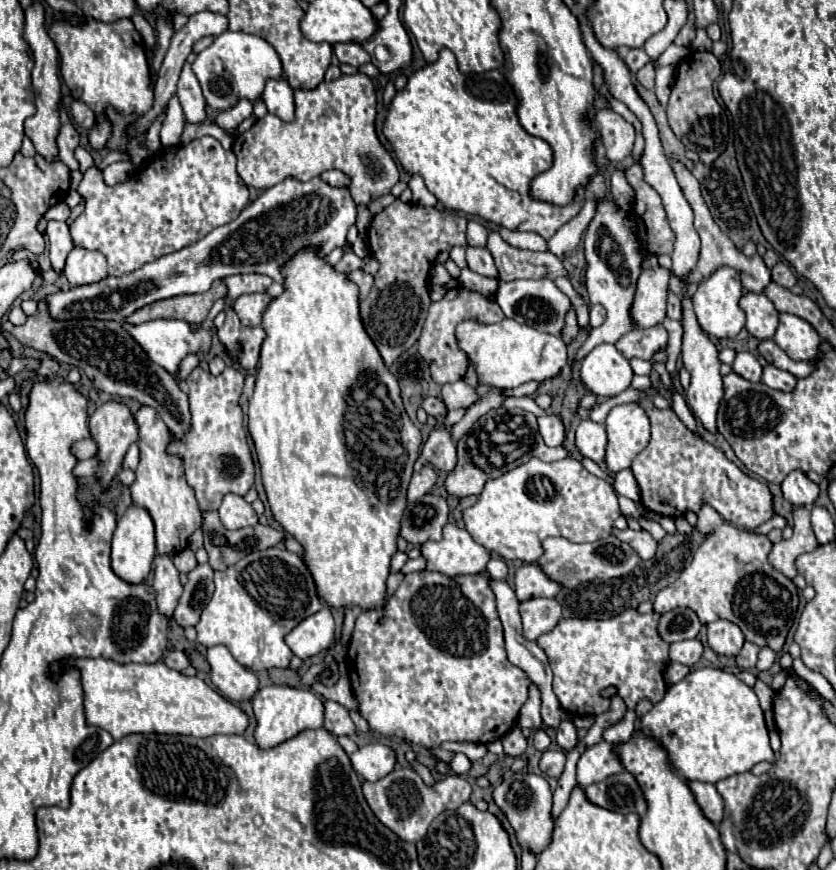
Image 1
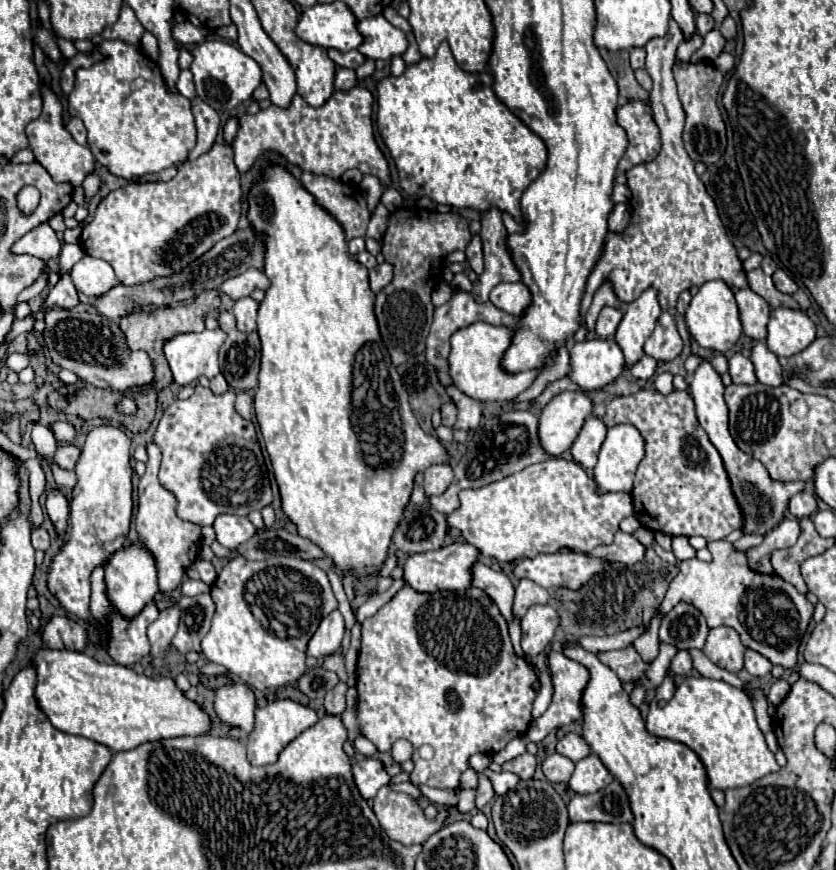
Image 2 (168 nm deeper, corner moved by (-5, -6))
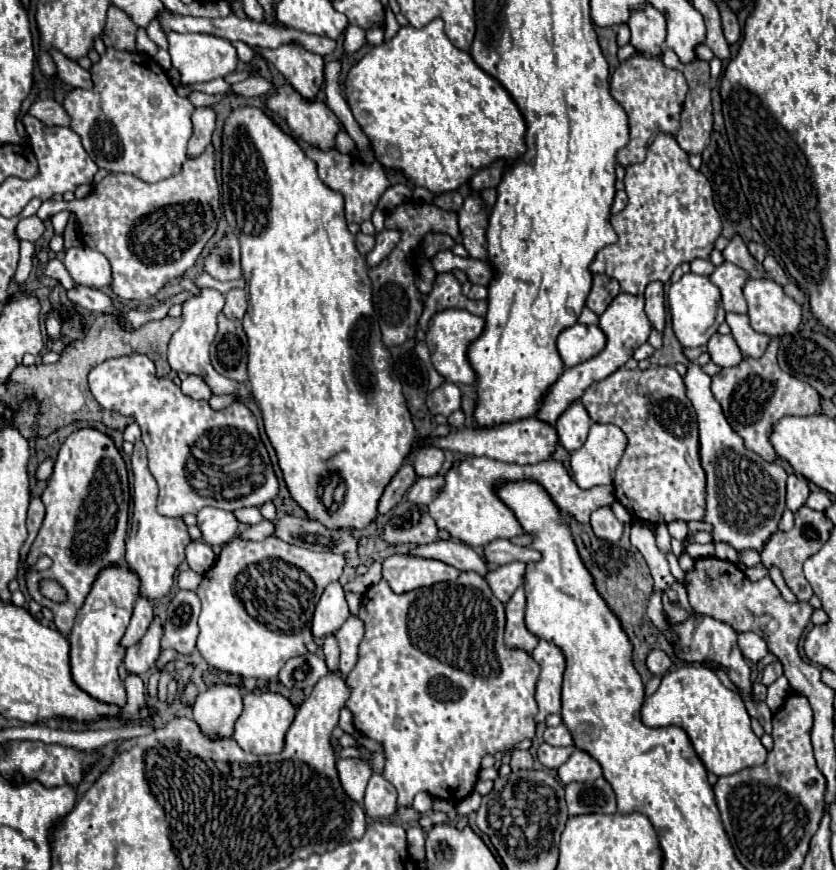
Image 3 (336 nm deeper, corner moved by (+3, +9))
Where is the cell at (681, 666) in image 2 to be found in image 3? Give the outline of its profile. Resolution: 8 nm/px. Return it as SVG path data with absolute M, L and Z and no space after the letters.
M654 649L654 651L650 651L650 655L646 659L646 667L654 675L664 675L664 673L668 673L672 669L672 661L664 651Z

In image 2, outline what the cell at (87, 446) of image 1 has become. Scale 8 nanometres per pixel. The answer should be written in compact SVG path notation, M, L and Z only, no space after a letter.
M60 446L56 452L54 452L54 460L62 466L62 468L68 468L72 470L76 466L76 460L80 458L80 448L76 446Z

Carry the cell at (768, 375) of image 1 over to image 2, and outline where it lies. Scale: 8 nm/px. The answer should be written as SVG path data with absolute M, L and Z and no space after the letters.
M758 342L752 348L752 356L750 356L754 368L756 368L756 376L758 382L766 384L766 386L782 386L782 368L778 364L778 358L774 352L768 350L768 346L764 342Z

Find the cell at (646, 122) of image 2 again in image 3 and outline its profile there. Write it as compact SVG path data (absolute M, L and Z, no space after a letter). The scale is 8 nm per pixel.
M636 51L630 59L620 61L618 69L610 79L610 93L628 113L630 123L630 141L624 149L618 151L618 163L622 167L644 161L646 151L658 133L670 133L670 135L678 133L688 83L678 69L668 69L662 63L662 55L644 57L644 53Z

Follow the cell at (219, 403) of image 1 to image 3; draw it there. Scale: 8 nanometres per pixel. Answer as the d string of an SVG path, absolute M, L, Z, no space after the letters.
M126 355L108 359L94 367L88 375L90 391L96 401L110 411L124 417L134 417L142 429L142 441L148 449L150 473L154 475L160 497L158 513L166 517L184 517L186 513L198 513L202 507L218 507L224 511L236 511L242 507L262 507L278 495L278 479L272 469L268 451L260 439L256 417L242 403L232 403L224 411L214 411L208 401L194 401L186 397L178 385L168 377L154 375L154 363L146 355Z

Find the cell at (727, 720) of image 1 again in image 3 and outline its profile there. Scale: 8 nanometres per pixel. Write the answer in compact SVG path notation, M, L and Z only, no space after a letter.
M684 665L668 671L658 691L646 697L642 705L642 723L648 727L676 725L684 729L706 771L718 777L734 775L766 761L766 749L750 727L750 715L742 697L724 687L712 669L702 665Z

